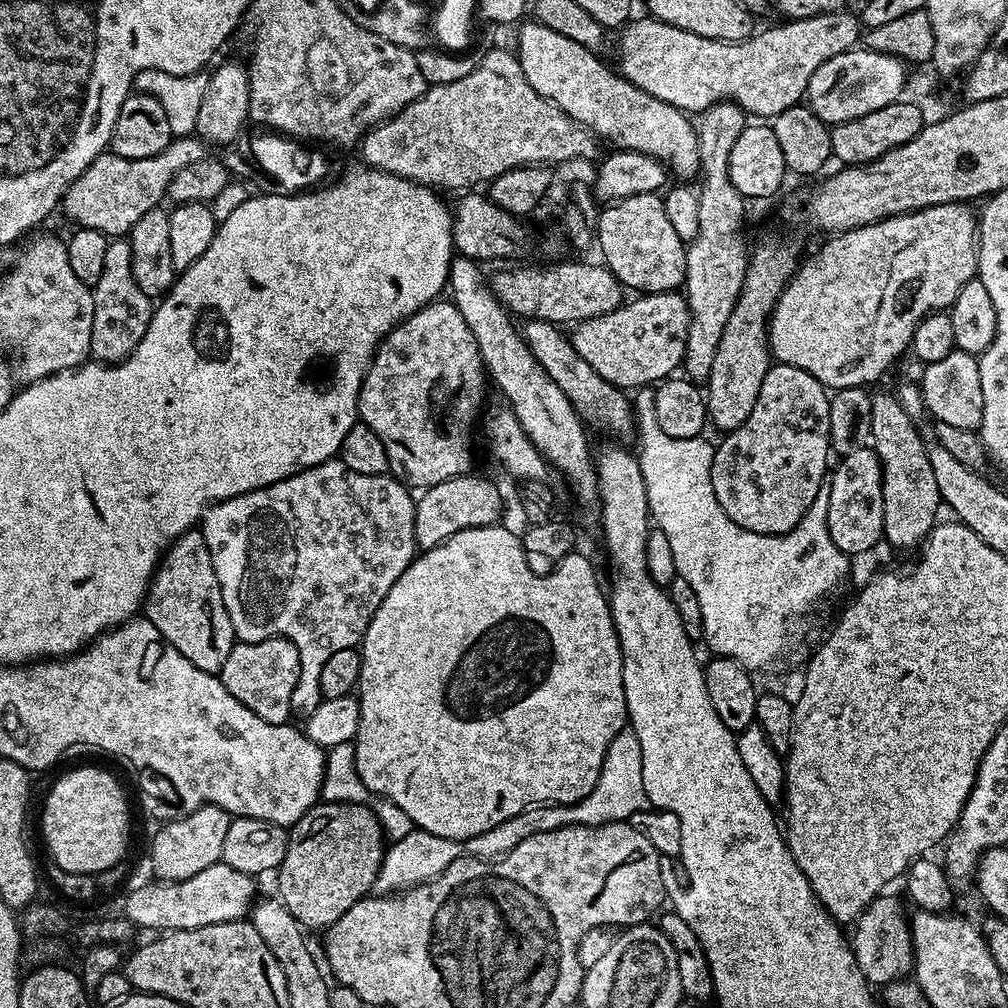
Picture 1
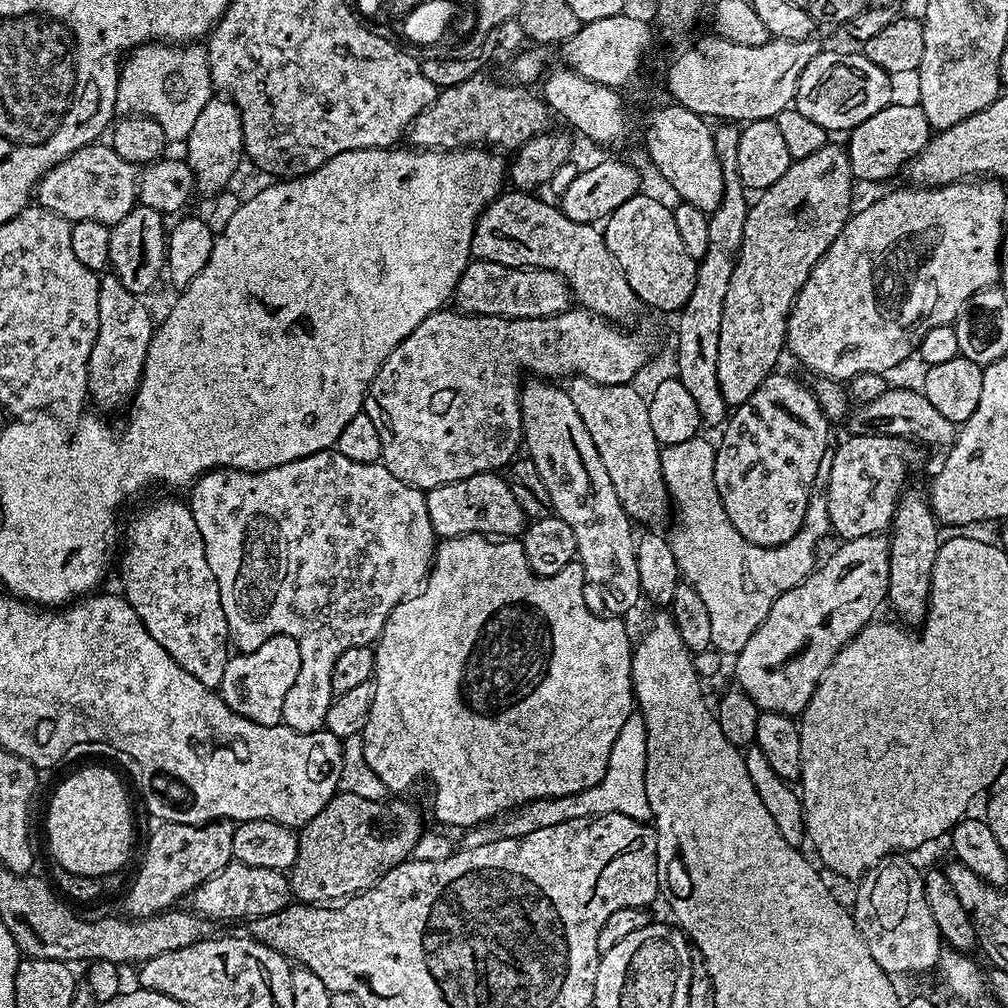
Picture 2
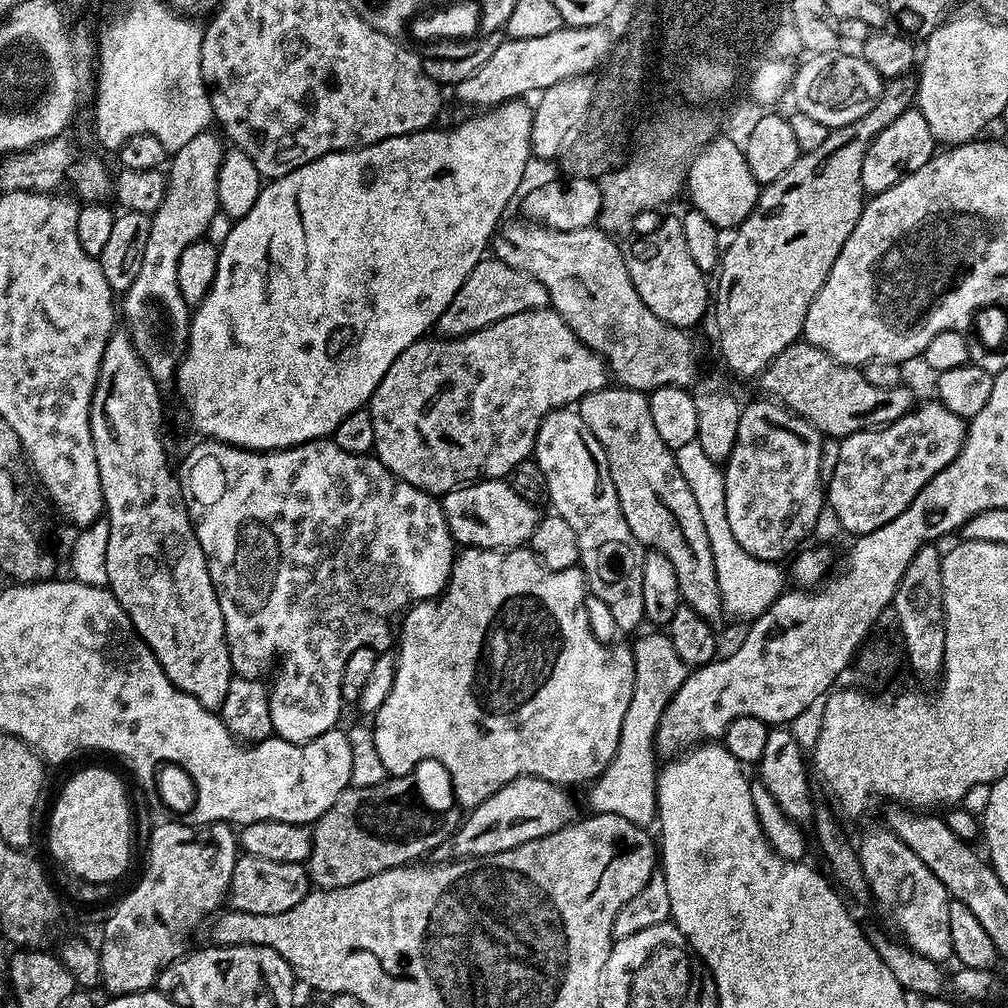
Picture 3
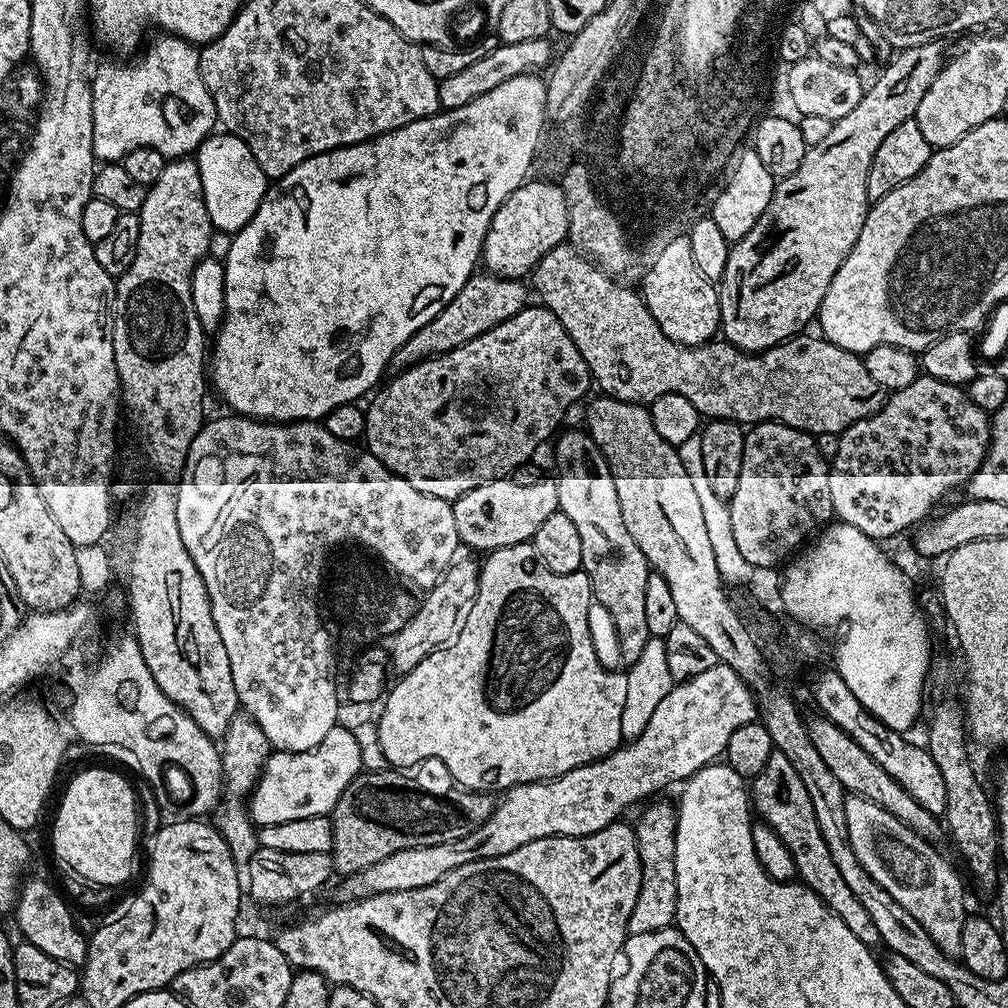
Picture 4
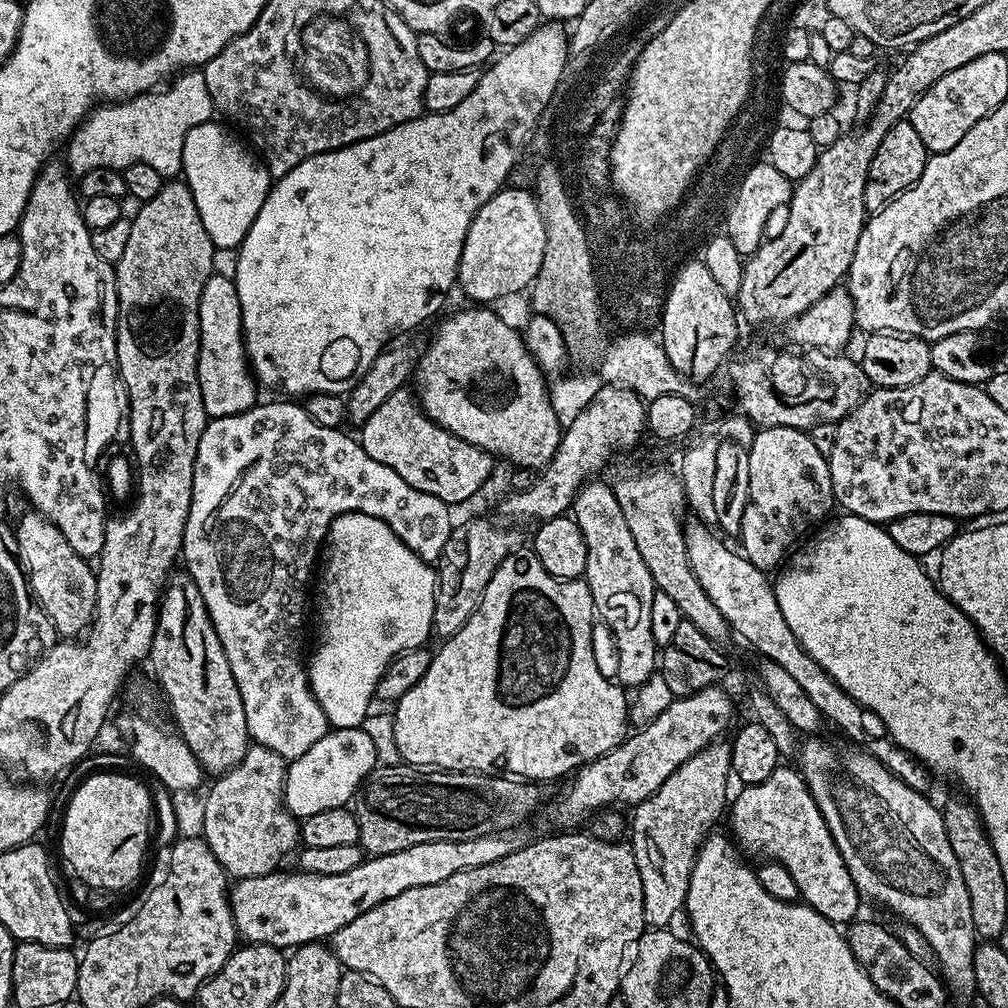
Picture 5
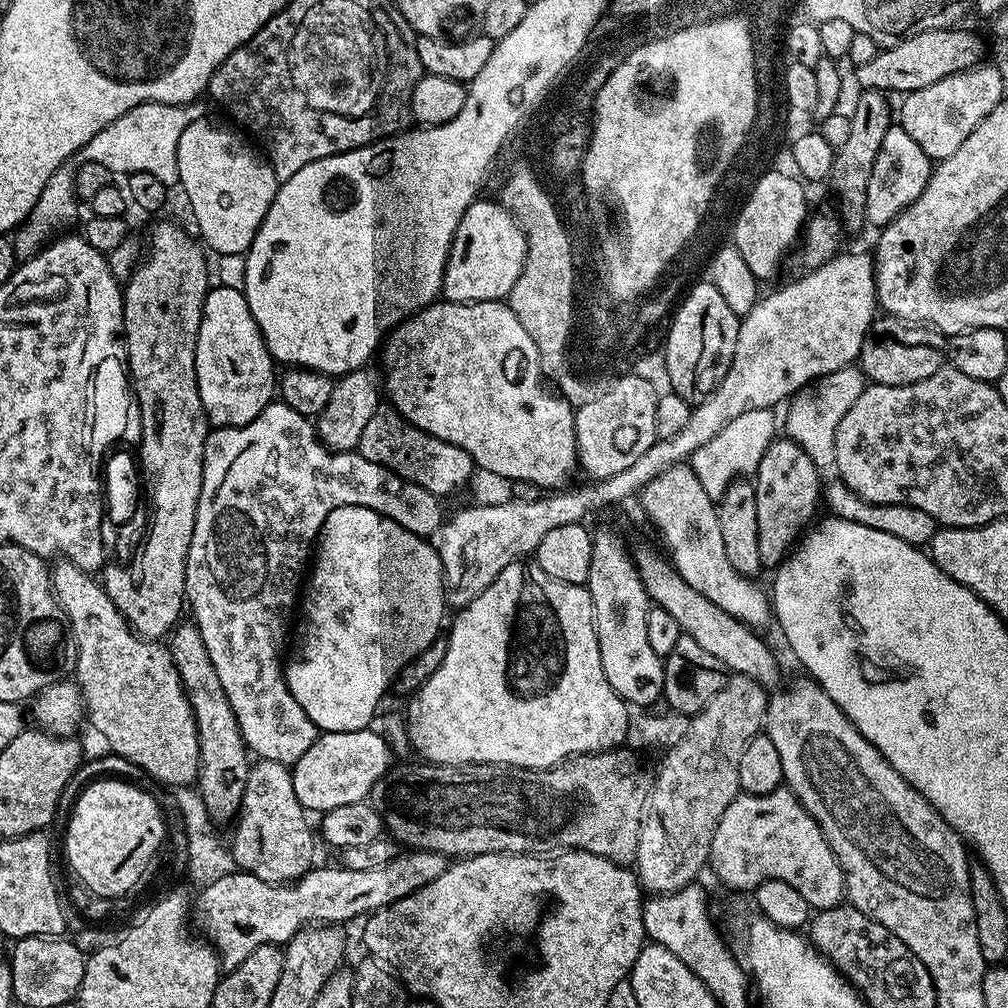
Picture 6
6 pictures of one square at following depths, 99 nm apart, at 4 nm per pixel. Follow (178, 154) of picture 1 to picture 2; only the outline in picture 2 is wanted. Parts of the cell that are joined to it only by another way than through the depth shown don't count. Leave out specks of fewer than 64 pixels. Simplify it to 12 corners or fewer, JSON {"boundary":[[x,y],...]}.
{"boundary":[[87,144],[36,185],[39,207],[117,224],[138,202],[139,167]]}

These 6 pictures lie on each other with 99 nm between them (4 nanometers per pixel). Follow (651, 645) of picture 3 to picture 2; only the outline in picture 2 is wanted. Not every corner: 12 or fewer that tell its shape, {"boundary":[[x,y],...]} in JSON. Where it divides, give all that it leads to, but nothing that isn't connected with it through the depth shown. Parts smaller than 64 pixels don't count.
{"boundary":[[626,718],[606,774],[590,790],[530,800],[500,836],[518,838],[570,818],[652,820],[644,718]]}

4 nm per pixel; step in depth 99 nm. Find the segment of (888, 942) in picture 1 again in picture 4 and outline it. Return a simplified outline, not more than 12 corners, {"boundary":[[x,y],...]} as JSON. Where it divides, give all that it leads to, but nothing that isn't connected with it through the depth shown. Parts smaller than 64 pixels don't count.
{"boundary":[[845,795],[855,857],[948,956],[964,884],[929,842]]}

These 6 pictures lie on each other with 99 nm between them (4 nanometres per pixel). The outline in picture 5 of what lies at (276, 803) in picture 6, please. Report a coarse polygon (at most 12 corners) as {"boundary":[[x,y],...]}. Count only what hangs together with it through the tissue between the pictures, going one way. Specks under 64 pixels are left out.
{"boundary":[[249,745],[204,796],[202,838],[231,879],[299,847],[287,759]]}

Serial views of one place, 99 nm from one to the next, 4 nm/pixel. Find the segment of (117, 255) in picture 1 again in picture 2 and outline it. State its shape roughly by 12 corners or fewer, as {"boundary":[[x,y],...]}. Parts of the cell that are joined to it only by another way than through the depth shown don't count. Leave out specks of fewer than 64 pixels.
{"boundary":[[100,276],[88,396],[127,405],[154,331],[141,297]]}

